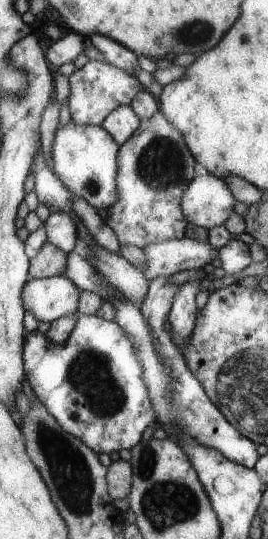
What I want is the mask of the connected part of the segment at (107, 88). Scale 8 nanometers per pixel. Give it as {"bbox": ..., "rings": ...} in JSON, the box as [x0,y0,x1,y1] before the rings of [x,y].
{"bbox":[67,60,147,126],"rings":[[[91,60],[81,69],[76,69],[68,77],[68,82],[70,95],[67,104],[71,120],[82,126],[101,125],[112,110],[116,110],[118,106],[131,106],[130,102],[134,100],[134,95],[147,90],[134,74],[128,74],[110,63]]]}

